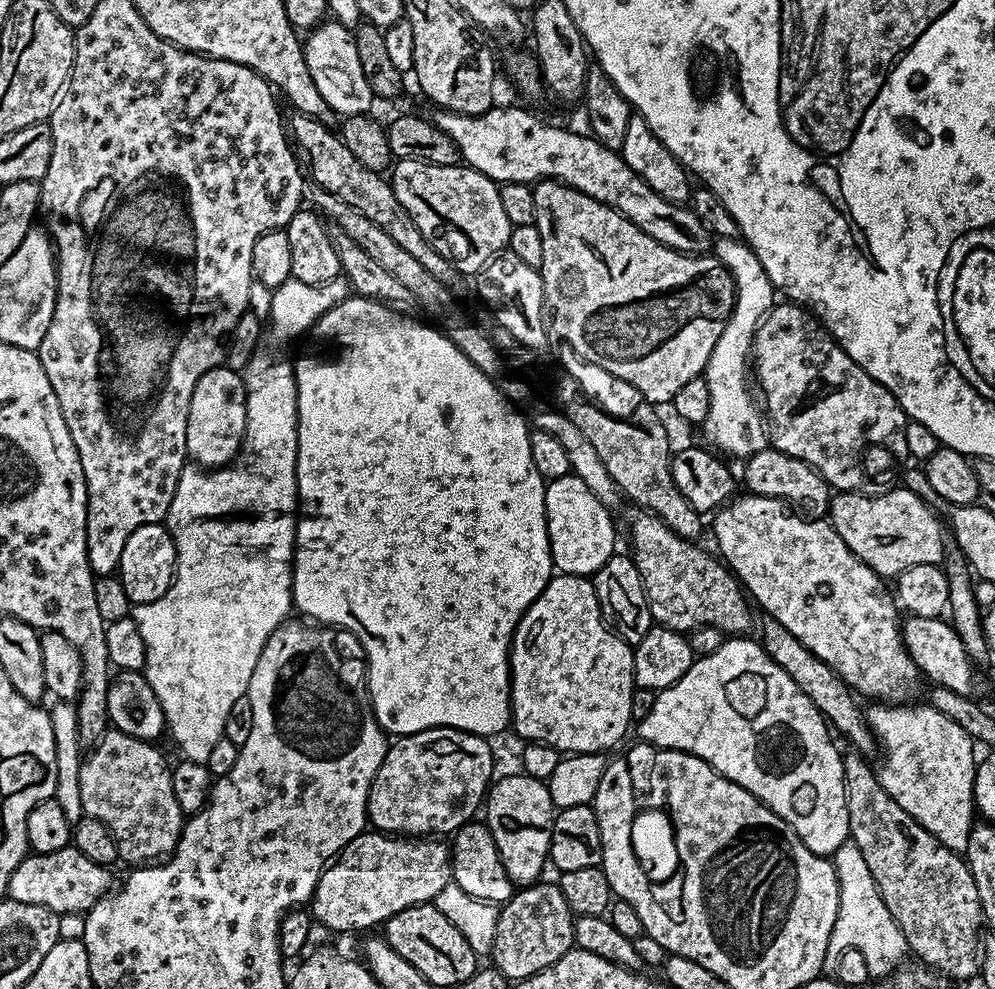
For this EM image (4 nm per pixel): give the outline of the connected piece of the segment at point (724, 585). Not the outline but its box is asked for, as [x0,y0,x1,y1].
[628,510,754,634]

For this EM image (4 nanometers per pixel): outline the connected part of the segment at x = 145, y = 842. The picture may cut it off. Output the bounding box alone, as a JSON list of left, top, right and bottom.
[80,731,185,866]

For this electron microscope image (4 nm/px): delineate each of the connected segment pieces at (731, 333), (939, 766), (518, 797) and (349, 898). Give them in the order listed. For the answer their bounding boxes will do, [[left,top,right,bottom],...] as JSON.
[[702,239,774,458],[866,702,978,854],[486,774,554,886],[310,830,453,933]]

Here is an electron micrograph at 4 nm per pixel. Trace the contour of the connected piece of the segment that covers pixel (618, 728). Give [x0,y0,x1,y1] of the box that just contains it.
[508,575,634,754]

